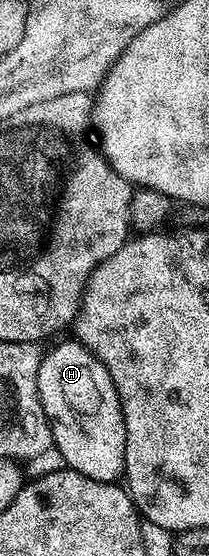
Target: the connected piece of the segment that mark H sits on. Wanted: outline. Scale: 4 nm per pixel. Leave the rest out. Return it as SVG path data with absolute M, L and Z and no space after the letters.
M58 340L53 350L41 358L37 390L45 418L49 421L49 430L53 432L53 445L61 452L61 457L68 468L76 473L87 475L96 481L116 482L125 472L125 420L121 410L121 400L115 383L103 367L103 363L94 357L80 341Z

